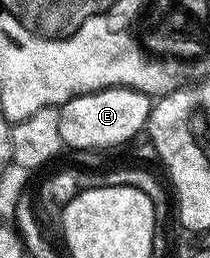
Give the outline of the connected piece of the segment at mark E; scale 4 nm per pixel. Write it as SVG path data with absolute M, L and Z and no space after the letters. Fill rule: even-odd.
M115 86L109 90L99 90L93 94L83 94L72 98L59 107L58 129L62 131L62 140L67 149L72 150L108 150L111 146L128 144L139 129L147 127L148 113L152 111L153 99L137 90L127 90L121 86Z

